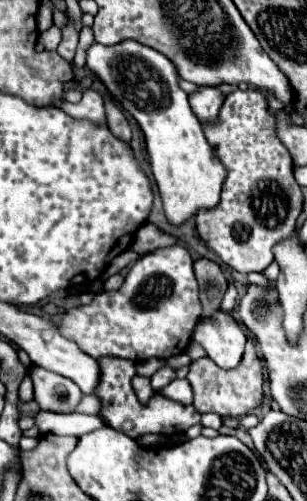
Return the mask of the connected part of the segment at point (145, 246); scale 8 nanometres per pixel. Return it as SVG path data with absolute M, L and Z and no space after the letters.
M147 223L147 225L141 227L139 233L135 235L135 239L133 239L133 243L131 243L131 249L133 249L135 253L139 253L139 255L145 255L145 253L149 253L149 251L153 251L153 249L159 249L159 247L165 247L165 245L173 245L173 243L175 243L175 237L165 235L165 233L161 233L155 225Z

